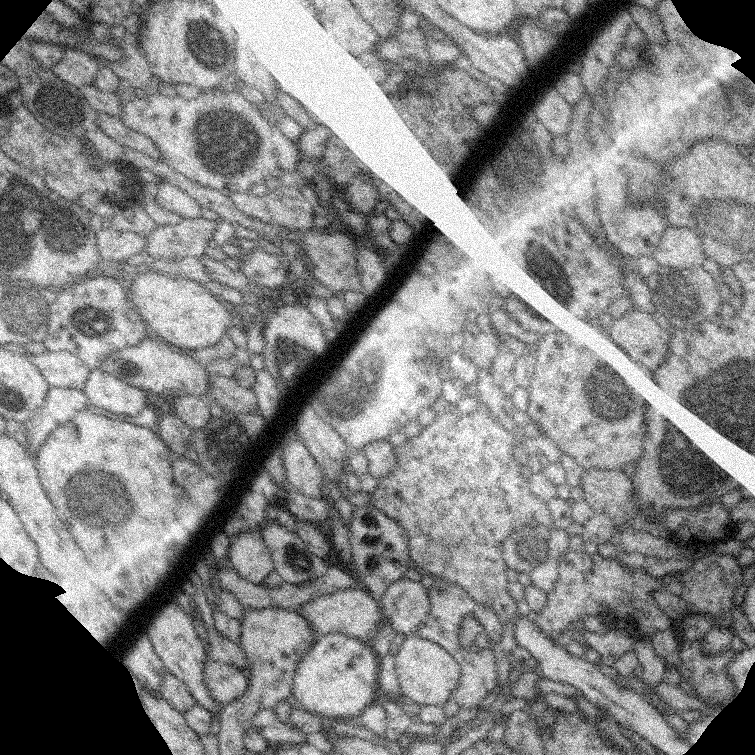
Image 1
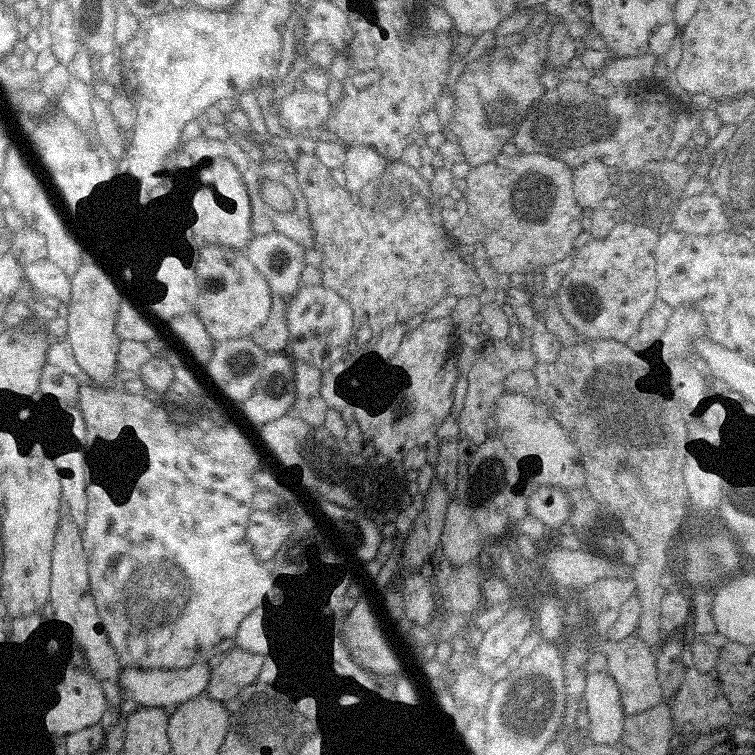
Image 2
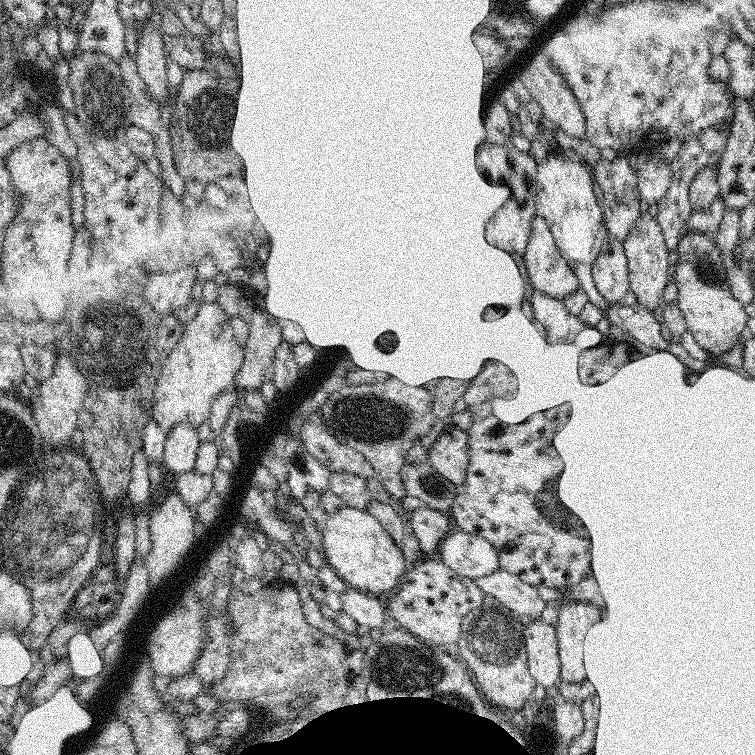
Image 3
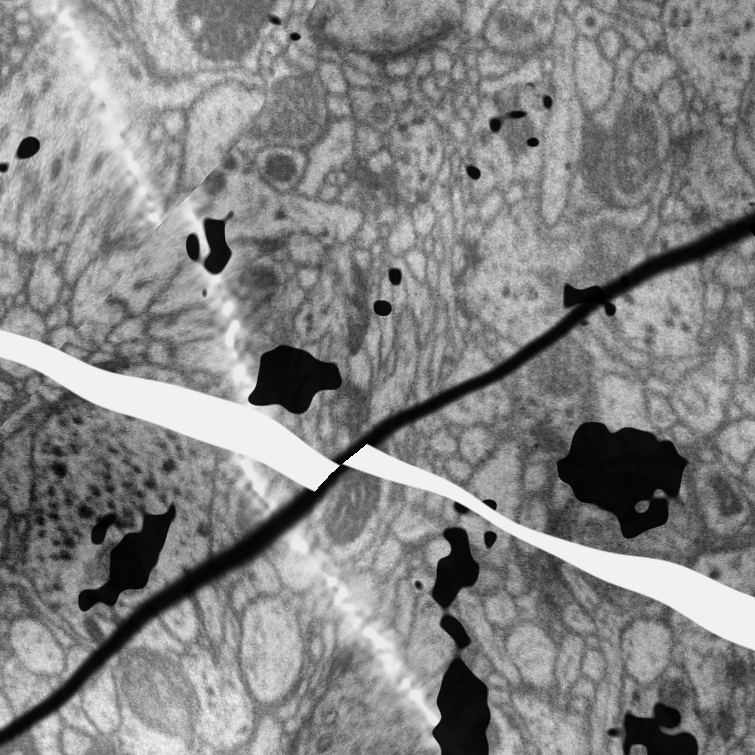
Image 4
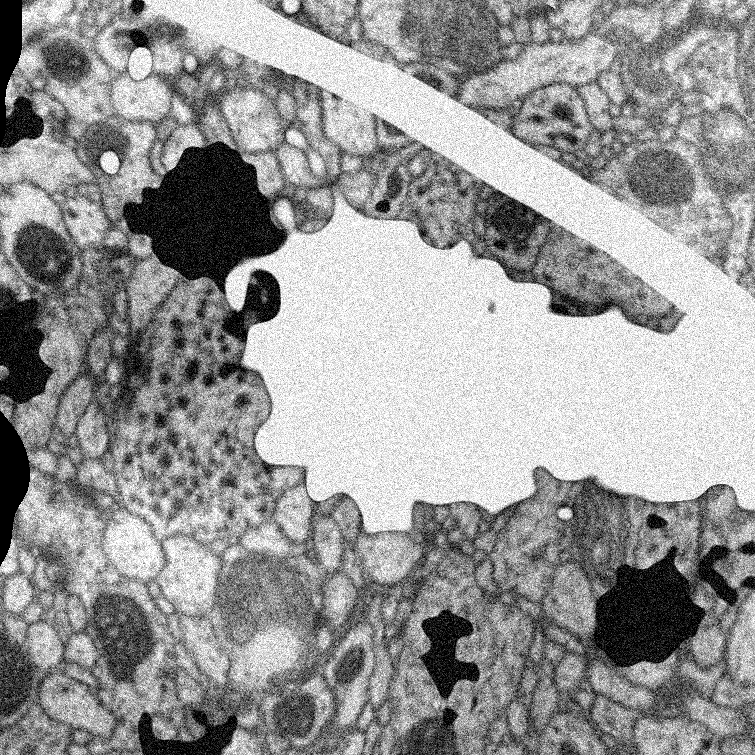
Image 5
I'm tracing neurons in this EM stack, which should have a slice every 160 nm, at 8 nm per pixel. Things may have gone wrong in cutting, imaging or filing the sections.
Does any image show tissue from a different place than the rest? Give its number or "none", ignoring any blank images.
none

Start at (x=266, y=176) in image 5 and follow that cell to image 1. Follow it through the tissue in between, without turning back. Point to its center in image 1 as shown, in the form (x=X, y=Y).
(x=222, y=681)

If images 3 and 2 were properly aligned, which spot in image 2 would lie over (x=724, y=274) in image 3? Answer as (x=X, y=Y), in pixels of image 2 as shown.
(x=11, y=319)

